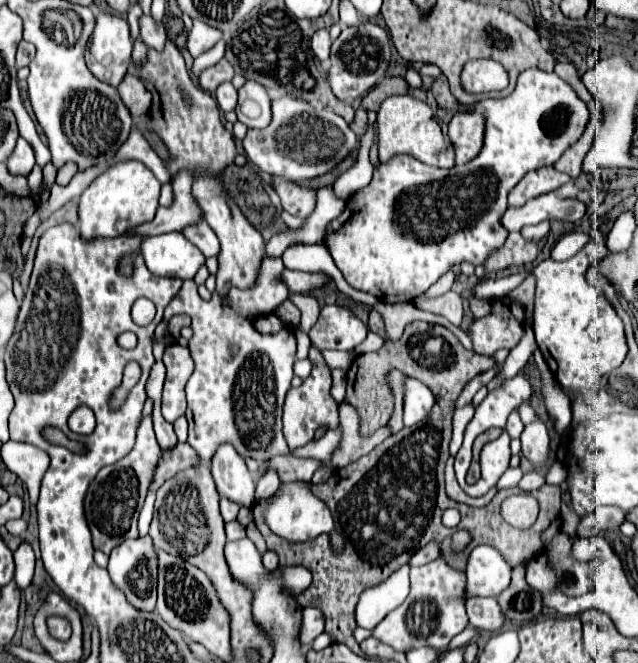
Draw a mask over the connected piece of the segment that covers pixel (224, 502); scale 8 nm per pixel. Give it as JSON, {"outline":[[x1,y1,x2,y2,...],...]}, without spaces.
{"outline":[[221,498,221,514,225,518,225,522,231,522,237,518,237,512,239,512,239,506,235,502,229,502,227,498]]}

